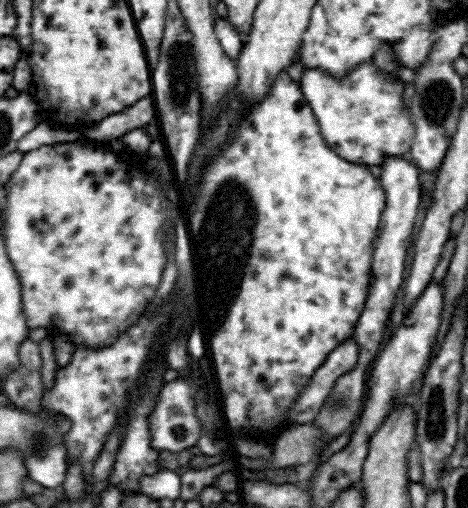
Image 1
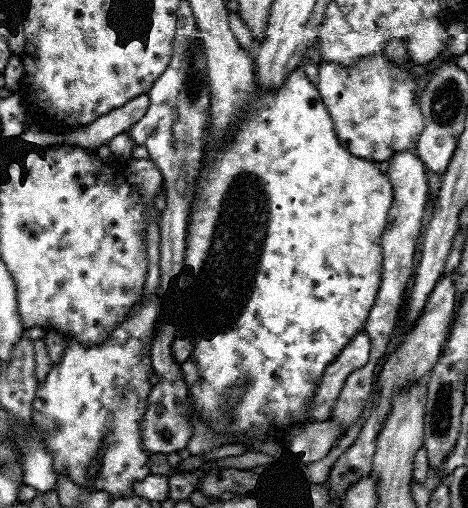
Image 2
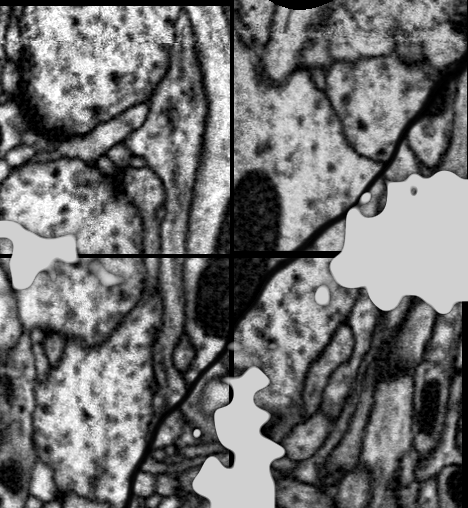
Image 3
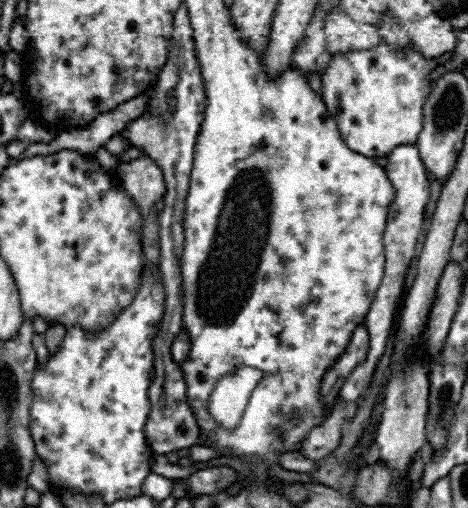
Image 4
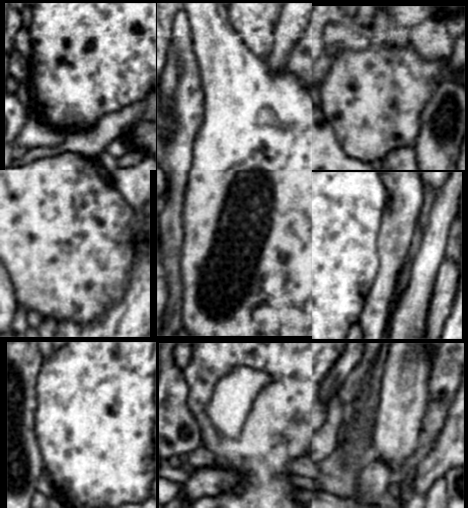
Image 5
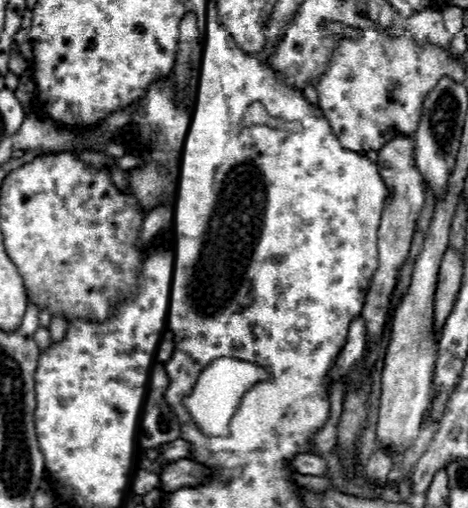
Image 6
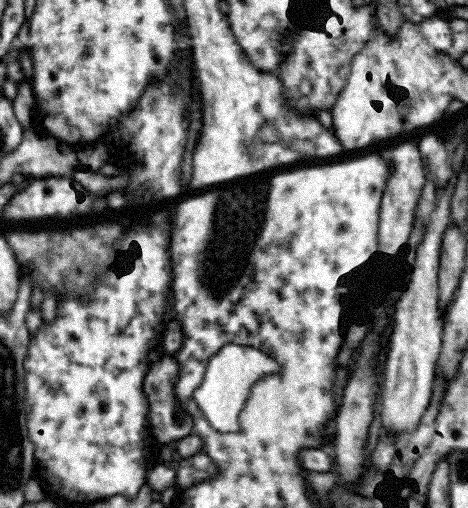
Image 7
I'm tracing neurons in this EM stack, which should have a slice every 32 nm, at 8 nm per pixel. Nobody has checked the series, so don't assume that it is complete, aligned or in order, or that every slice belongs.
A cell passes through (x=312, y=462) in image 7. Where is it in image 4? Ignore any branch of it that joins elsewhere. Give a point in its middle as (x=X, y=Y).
(x=290, y=461)

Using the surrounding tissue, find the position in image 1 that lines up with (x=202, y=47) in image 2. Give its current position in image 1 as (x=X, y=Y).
(x=189, y=50)

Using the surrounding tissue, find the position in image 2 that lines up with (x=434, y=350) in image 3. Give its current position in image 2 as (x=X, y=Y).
(x=449, y=353)

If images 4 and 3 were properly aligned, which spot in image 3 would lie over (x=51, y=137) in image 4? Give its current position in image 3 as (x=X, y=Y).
(x=51, y=146)

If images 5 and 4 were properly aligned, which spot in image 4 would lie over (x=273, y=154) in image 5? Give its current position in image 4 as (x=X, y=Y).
(x=272, y=152)

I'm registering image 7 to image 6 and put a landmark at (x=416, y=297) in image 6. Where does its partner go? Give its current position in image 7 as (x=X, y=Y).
(x=418, y=284)

